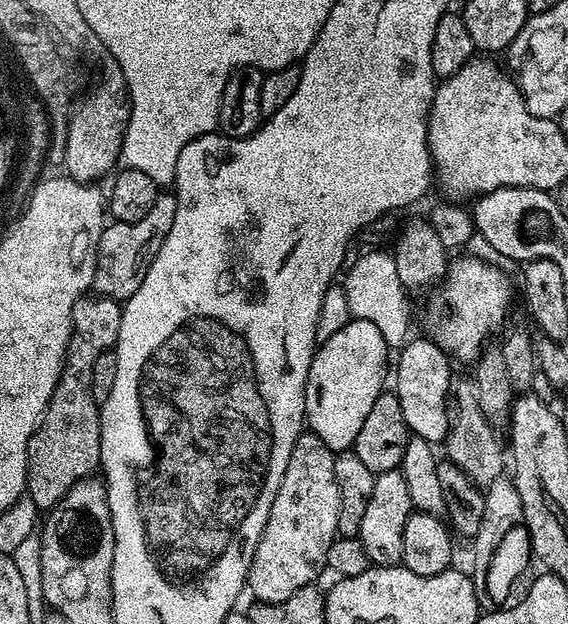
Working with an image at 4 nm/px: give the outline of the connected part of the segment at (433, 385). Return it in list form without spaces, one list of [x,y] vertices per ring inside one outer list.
[[[418,337],[415,341],[407,340],[401,346],[396,392],[411,434],[423,437],[425,441],[431,443],[442,443],[445,442],[446,433],[450,430],[451,410],[448,408],[448,402],[452,397],[452,380],[450,381],[452,363],[446,350],[441,349],[437,341],[426,337]]]

